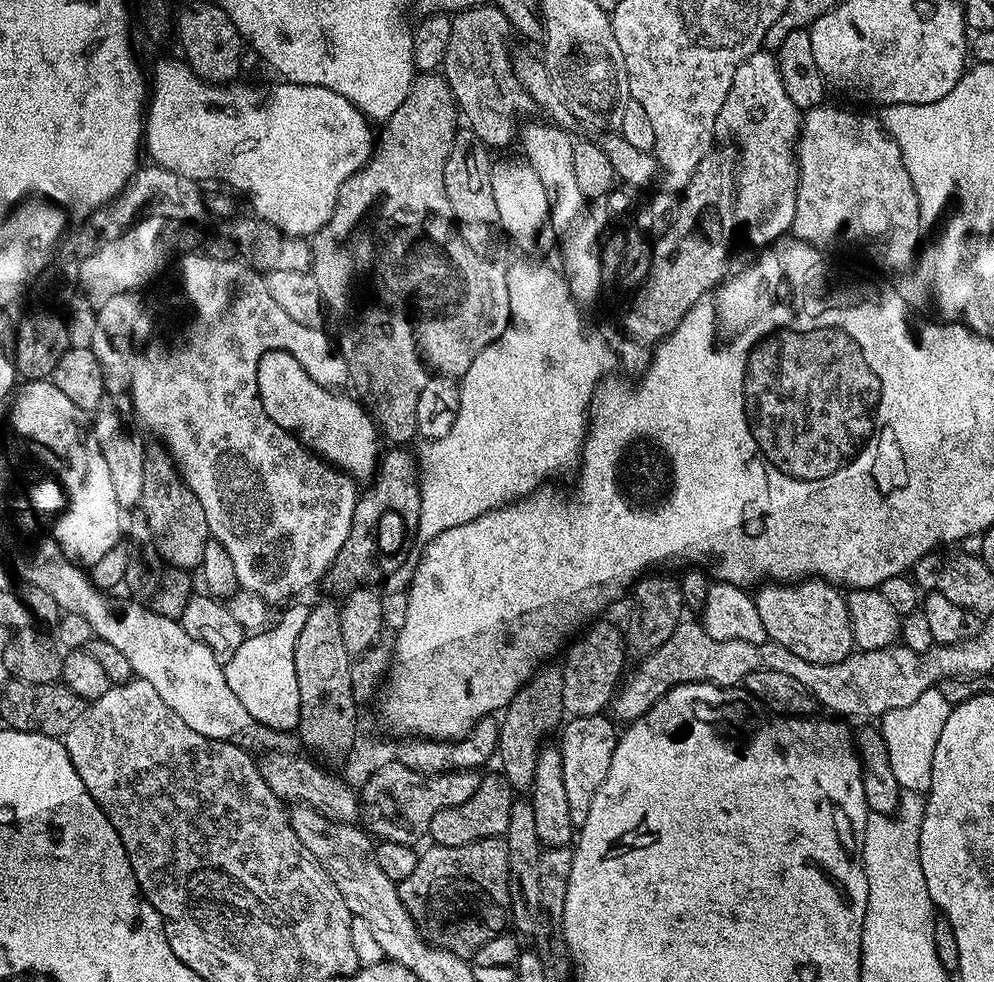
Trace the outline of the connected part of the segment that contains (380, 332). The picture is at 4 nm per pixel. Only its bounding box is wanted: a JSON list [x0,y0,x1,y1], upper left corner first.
[311,71,512,446]

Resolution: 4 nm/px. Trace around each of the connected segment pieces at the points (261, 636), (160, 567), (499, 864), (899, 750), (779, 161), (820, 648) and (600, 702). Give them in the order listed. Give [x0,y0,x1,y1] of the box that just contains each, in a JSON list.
[[223,602,309,734],[124,511,194,620],[398,836,510,950],[879,687,952,794],[716,50,801,246],[754,578,853,664],[562,623,626,717]]

